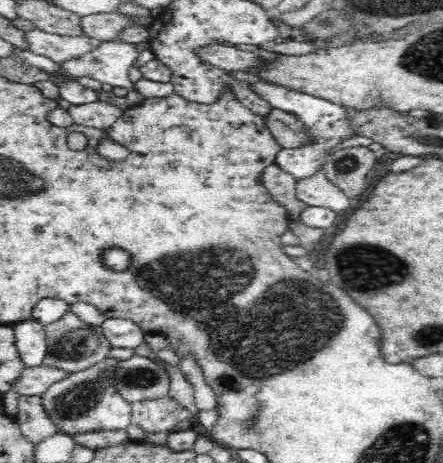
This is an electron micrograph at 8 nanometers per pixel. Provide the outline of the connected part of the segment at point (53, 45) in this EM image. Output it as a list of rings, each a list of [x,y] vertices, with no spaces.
[[[40,29],[25,31],[29,50],[62,64],[98,48],[102,41],[89,36],[60,36]]]

